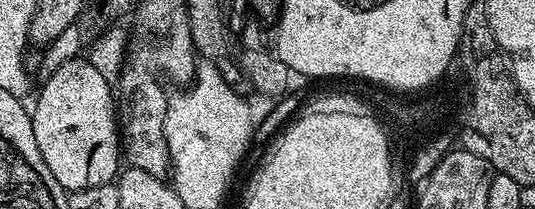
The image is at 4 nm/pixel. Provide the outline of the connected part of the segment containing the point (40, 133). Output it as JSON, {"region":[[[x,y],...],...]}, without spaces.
{"region":[[[75,59],[63,63],[49,78],[39,86],[40,94],[36,97],[36,106],[31,106],[34,139],[38,139],[38,151],[50,167],[50,175],[58,179],[65,191],[89,189],[115,182],[122,169],[122,146],[118,132],[118,105],[114,100],[114,89],[109,78],[94,67],[91,60]]]}

